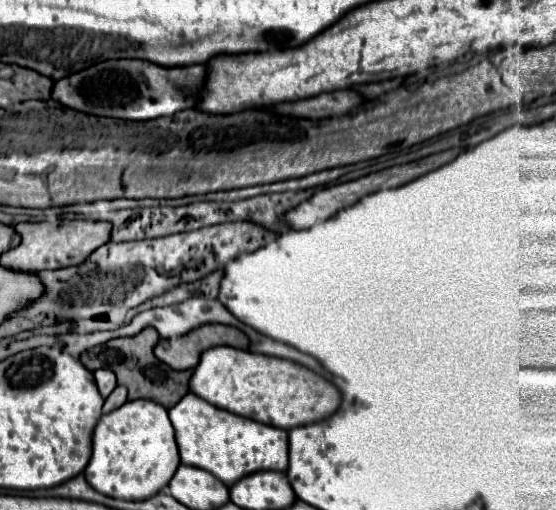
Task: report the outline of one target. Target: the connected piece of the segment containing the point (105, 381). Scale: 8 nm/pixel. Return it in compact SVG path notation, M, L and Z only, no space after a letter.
M95 370L93 374L95 374L95 382L97 382L97 386L99 386L101 396L107 398L107 396L115 390L115 386L117 386L115 374L113 374L111 370Z

